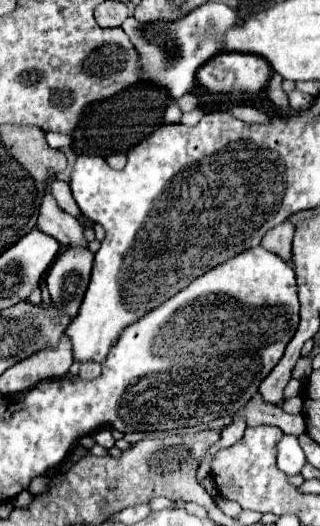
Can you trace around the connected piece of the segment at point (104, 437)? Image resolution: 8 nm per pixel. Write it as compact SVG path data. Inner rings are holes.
M97 429L95 433L91 433L91 437L93 437L95 443L99 443L105 449L109 449L109 447L115 445L115 439L113 439L113 435L111 435L109 429Z

